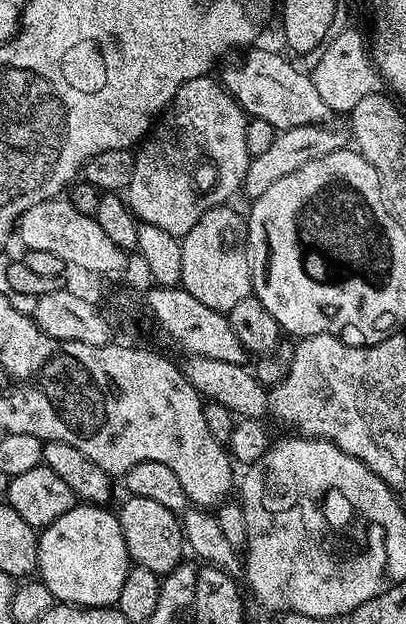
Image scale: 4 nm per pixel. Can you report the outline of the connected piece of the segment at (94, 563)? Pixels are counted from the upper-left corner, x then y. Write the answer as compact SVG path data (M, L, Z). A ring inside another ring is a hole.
M76 505L39 531L38 578L63 605L109 607L118 604L129 560L119 516L103 505Z

